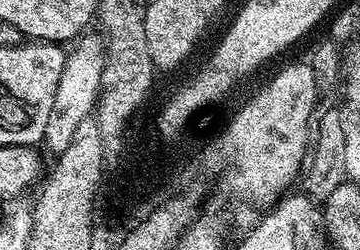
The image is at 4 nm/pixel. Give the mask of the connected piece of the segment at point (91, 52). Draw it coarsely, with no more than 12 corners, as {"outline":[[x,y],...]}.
{"outline":[[106,43],[65,58],[42,143],[56,157],[100,98]]}

